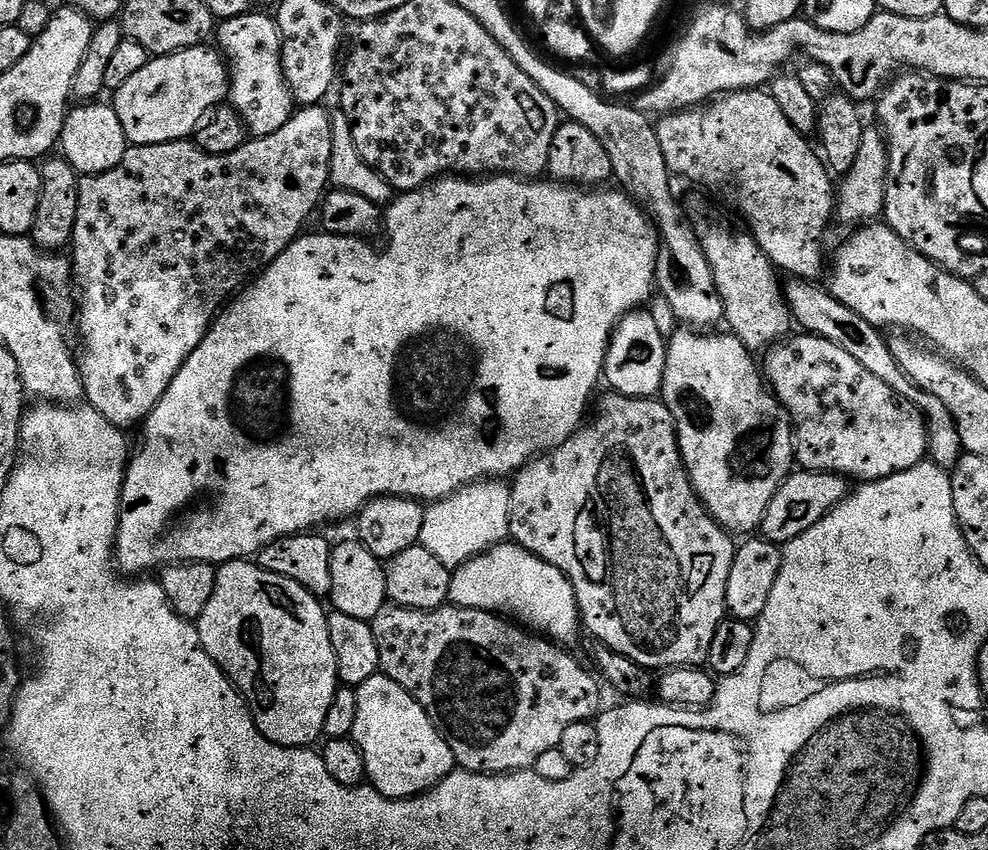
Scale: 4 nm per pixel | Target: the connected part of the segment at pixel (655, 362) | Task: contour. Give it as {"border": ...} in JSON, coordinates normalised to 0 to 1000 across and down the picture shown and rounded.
{"border":[[[656,365],[636,367],[619,389],[615,399],[615,415],[611,422],[610,446],[618,460],[642,468],[664,468],[669,465],[668,455],[674,435],[676,407],[674,395],[668,392],[668,381]]]}

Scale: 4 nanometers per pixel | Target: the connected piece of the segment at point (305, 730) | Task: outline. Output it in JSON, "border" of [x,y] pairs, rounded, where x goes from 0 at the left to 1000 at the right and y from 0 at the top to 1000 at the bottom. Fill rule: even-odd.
{"border":[[[250,658],[234,659],[231,664],[224,664],[219,668],[219,684],[217,685],[217,699],[213,699],[213,708],[209,708],[209,718],[204,718],[201,729],[197,731],[198,740],[202,747],[202,758],[209,765],[209,769],[213,769],[213,774],[220,781],[223,787],[231,794],[231,799],[235,801],[240,814],[247,821],[247,827],[251,829],[255,836],[255,844],[259,851],[259,856],[273,873],[277,873],[281,878],[289,878],[290,880],[310,880],[319,876],[319,871],[323,872],[328,866],[328,855],[330,854],[330,840],[334,836],[334,825],[338,821],[342,808],[342,788],[340,787],[340,775],[338,774],[338,760],[334,760],[334,736],[332,735],[332,720],[327,715],[325,707],[321,702],[316,701],[306,689],[302,689],[302,685],[294,685],[294,680],[285,680],[281,675],[273,675],[263,669],[263,665],[258,661],[252,661]]]}

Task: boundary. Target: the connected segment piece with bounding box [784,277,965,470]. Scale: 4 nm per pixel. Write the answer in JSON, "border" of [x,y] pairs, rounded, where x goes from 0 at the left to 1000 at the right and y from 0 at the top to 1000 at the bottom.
{"border":[[[806,326],[795,333],[795,353],[802,366],[805,380],[809,385],[810,382],[814,385],[811,387],[815,392],[836,398],[840,402],[844,402],[844,407],[852,407],[852,412],[856,412],[856,416],[868,421],[868,426],[872,426],[872,431],[877,431],[877,435],[881,435],[881,440],[886,440],[891,448],[897,449],[897,454],[901,454],[901,459],[905,459],[913,469],[923,474],[935,488],[935,494],[939,498],[939,536],[943,545],[948,546],[950,551],[961,553],[967,551],[972,538],[977,535],[977,531],[970,501],[966,496],[962,482],[957,482],[957,478],[953,478],[953,473],[949,473],[949,468],[945,468],[945,464],[937,464],[937,459],[933,459],[927,453],[915,439],[913,431],[909,431],[899,406],[899,400],[895,395],[896,392],[892,387],[877,379],[877,374],[872,374],[872,369],[864,369],[864,365],[860,365],[860,360],[845,353],[837,338],[829,339],[828,335],[829,333],[810,329]]]}

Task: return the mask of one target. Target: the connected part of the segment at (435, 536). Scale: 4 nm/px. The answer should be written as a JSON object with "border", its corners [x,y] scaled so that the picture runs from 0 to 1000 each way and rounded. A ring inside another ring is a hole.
{"border":[[[495,562],[473,569],[460,581],[434,592],[429,599],[425,641],[435,647],[435,652],[454,671],[468,667],[501,640],[509,640],[515,634],[517,585],[518,575],[509,564]]]}

